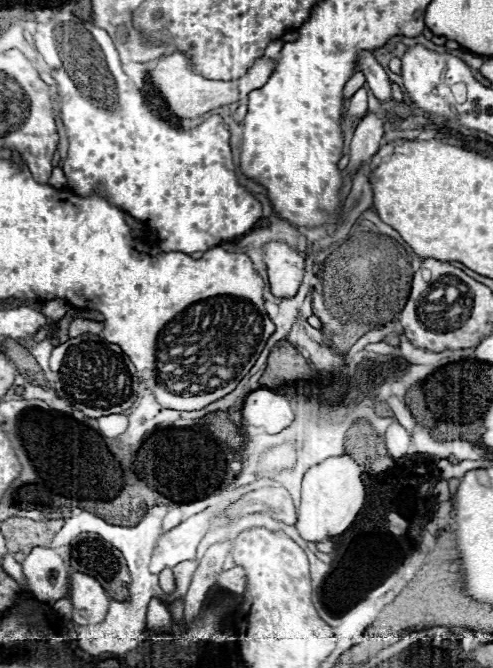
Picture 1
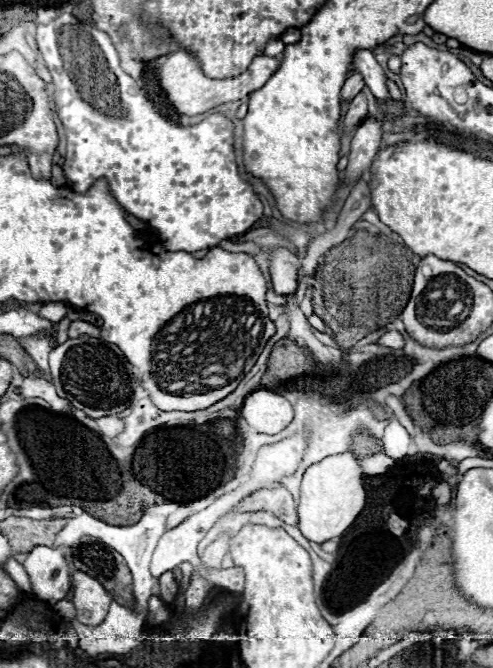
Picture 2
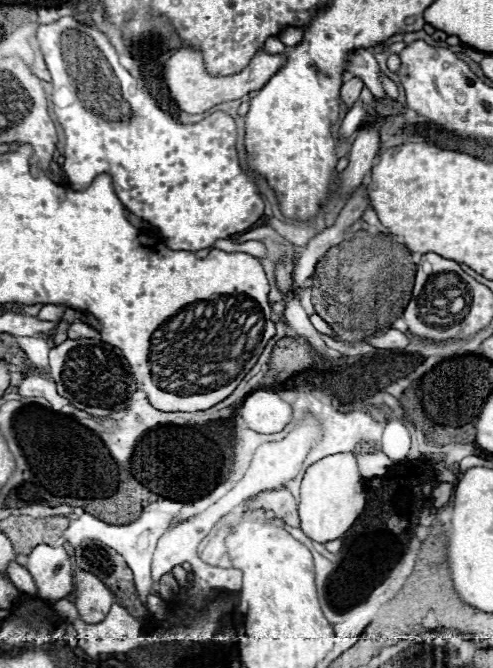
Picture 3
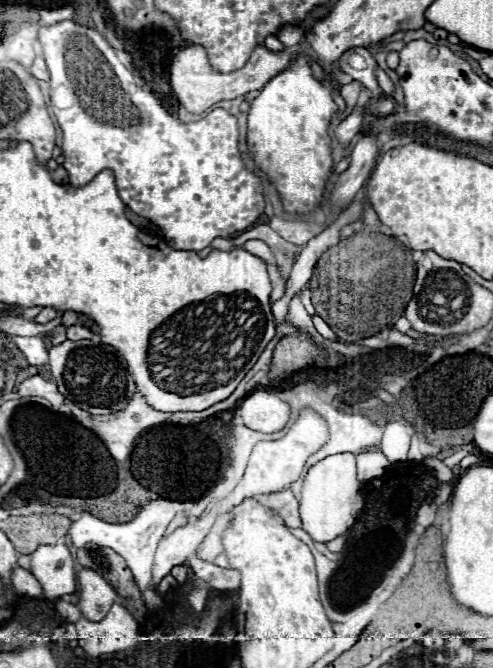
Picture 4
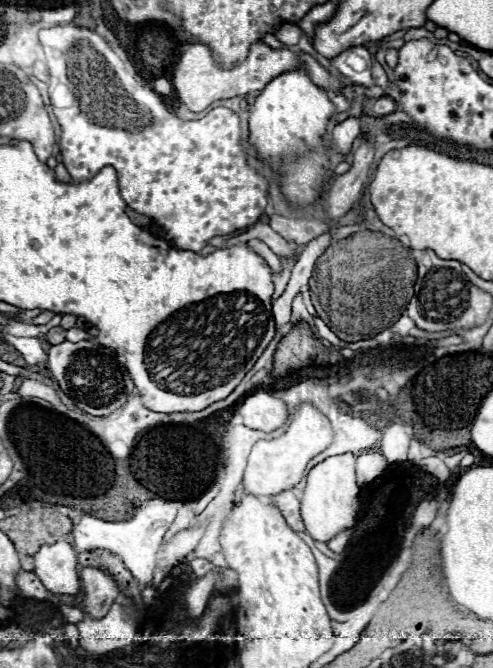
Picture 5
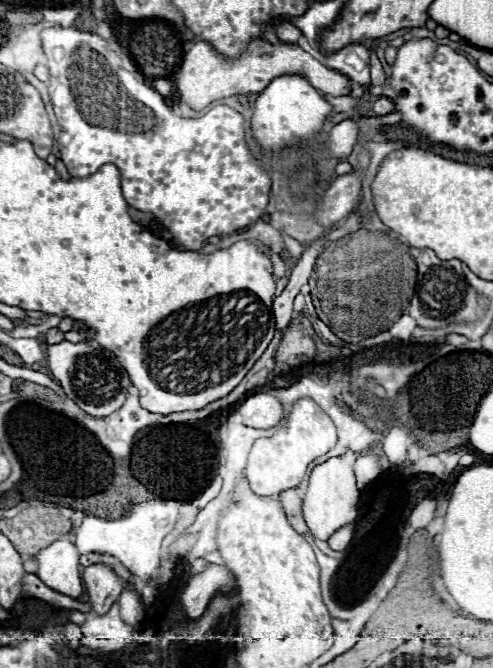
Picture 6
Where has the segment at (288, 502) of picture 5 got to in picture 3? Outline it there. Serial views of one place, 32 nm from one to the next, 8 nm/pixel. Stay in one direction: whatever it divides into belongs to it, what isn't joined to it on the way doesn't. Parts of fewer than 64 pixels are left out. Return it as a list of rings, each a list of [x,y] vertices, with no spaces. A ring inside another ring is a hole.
[[[272,490],[272,492],[262,492],[254,498],[250,498],[252,508],[264,508],[272,510],[278,518],[282,518],[288,526],[298,528],[300,518],[298,518],[298,502],[288,490]]]

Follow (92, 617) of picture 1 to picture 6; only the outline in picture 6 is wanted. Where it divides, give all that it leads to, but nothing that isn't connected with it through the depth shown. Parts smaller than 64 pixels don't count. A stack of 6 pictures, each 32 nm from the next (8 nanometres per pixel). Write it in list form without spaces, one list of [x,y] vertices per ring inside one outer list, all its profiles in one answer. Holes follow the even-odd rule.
[[[94,564],[84,568],[82,578],[88,602],[96,614],[106,614],[124,590],[122,578],[108,564]]]

